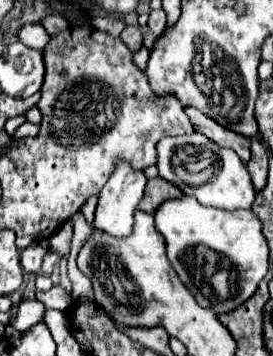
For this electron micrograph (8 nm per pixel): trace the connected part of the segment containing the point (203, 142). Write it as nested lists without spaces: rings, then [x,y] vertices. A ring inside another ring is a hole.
[[[192,133],[192,135],[180,135],[180,137],[166,137],[166,139],[160,139],[158,145],[156,145],[156,151],[158,151],[158,171],[160,171],[160,177],[178,185],[182,189],[182,193],[186,195],[194,195],[202,205],[214,205],[214,207],[220,207],[220,209],[250,209],[252,203],[254,203],[254,187],[252,187],[252,181],[250,181],[250,175],[248,175],[248,169],[246,165],[238,159],[238,155],[230,149],[224,149],[224,147],[218,147],[214,141],[206,139],[202,133]],[[176,165],[182,165],[182,167],[192,167],[188,169],[190,173],[194,171],[202,171],[206,167],[212,167],[214,173],[210,177],[208,183],[200,185],[200,187],[190,187],[186,183],[182,183],[176,175]]]

